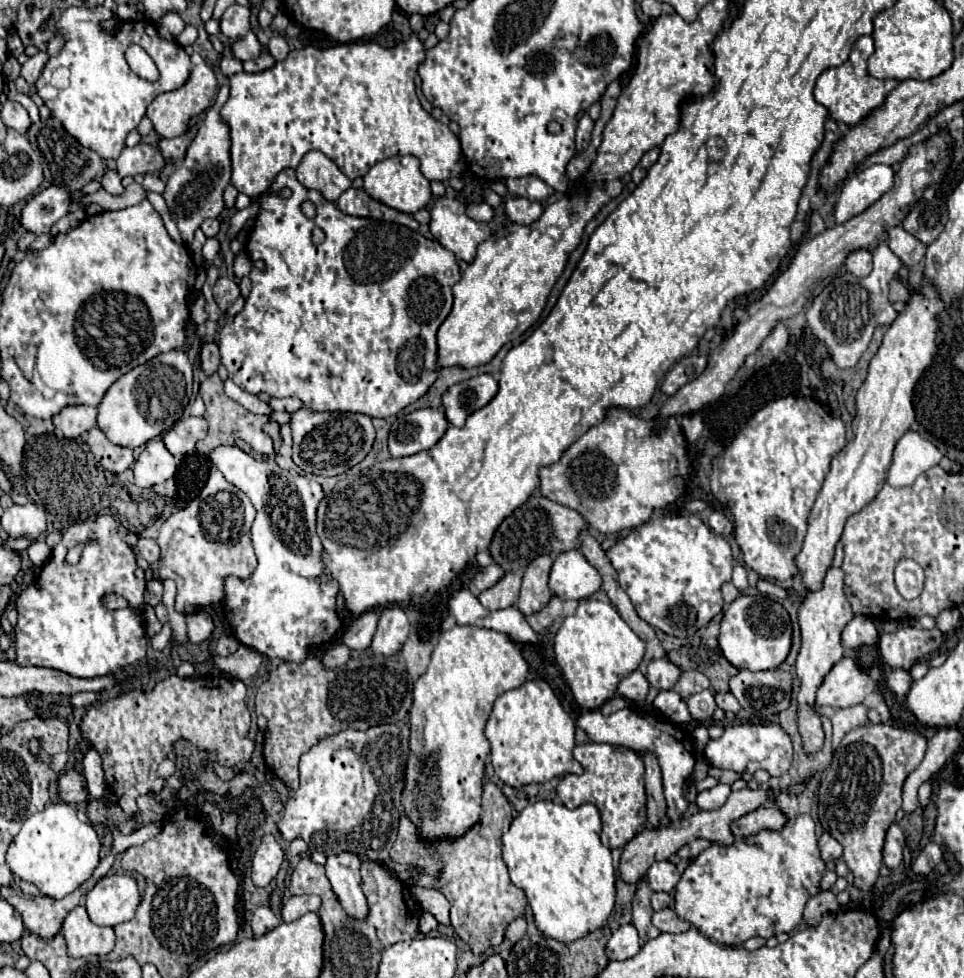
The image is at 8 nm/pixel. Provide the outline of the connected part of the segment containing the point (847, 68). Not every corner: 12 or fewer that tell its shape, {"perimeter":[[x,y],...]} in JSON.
{"perimeter":[[872,37],[850,59],[826,69],[814,99],[830,115],[858,125],[898,85],[866,69]]}

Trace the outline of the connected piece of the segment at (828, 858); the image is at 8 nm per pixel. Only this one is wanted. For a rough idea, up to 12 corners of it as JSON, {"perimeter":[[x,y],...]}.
{"perimeter":[[828,833],[818,839],[822,859],[842,857],[842,845]]}

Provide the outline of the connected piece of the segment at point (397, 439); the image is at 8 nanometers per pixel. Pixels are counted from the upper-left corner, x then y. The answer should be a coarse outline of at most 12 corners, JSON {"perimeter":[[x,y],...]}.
{"perimeter":[[416,409],[390,429],[392,457],[434,447],[448,429],[440,409]]}

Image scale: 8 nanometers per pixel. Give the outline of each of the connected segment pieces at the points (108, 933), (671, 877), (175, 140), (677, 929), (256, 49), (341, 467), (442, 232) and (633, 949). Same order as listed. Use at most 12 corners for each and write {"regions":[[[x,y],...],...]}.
{"regions":[[[84,903],[66,915],[70,957],[108,955],[112,927],[90,921]],[[658,861],[648,869],[650,887],[670,893],[680,881],[676,865]],[[196,125],[187,134],[160,139],[158,149],[164,159],[186,155],[186,147],[198,132]],[[674,909],[654,913],[652,923],[666,933],[682,933],[692,925]],[[256,33],[232,43],[232,53],[240,61],[256,59],[262,45]],[[362,413],[290,419],[292,459],[334,477],[358,465],[374,443]],[[440,197],[430,215],[434,239],[466,263],[490,239],[456,199]],[[632,923],[618,927],[606,945],[608,959],[630,959],[640,951]]]}

